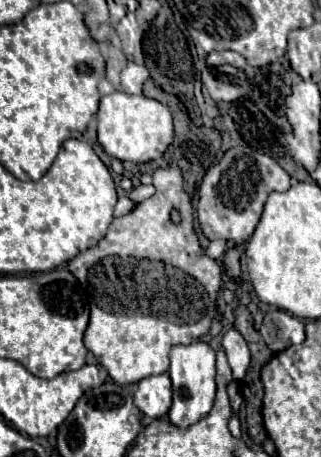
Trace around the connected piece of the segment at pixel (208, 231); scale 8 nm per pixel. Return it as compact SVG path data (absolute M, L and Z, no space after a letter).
M233 146L207 170L197 190L197 222L207 240L245 242L259 224L263 204L273 190L287 190L289 174L271 156L249 146Z

